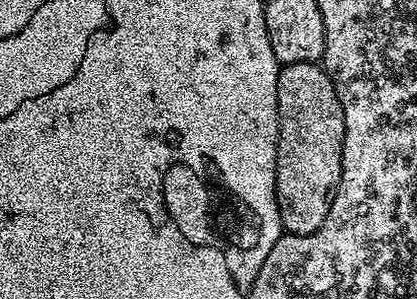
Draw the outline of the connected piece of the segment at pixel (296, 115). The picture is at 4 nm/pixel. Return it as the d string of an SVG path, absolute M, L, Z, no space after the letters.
M318 62L281 65L277 71L277 206L282 230L311 235L323 227L341 178L345 116L333 80Z

